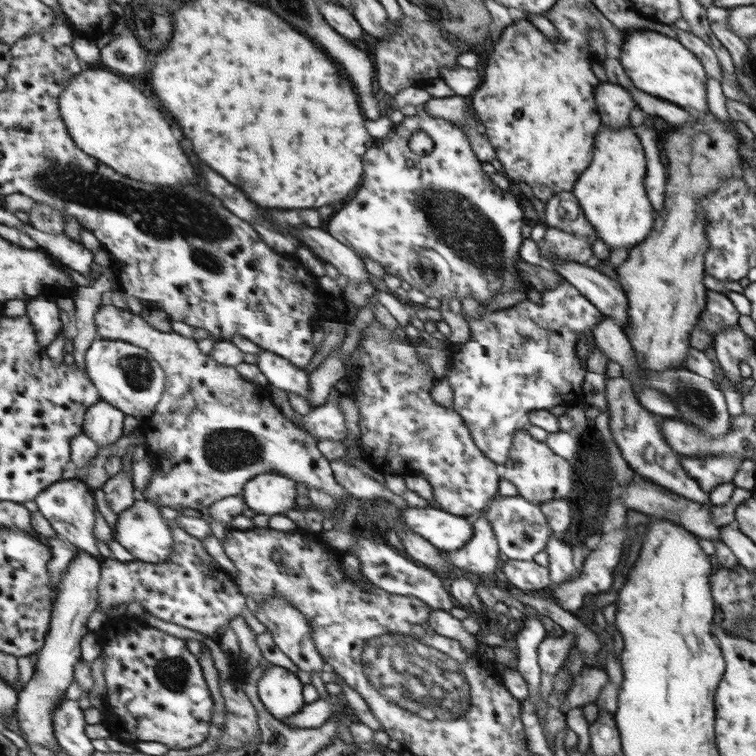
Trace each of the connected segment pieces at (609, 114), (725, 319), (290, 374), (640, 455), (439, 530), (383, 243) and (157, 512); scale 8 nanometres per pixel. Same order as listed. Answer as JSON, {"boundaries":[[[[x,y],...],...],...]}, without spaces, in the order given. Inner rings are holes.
{"boundaries":[[[[600,84],[594,96],[598,96],[598,112],[602,112],[602,120],[606,120],[608,128],[630,126],[630,112],[636,104],[624,88],[616,84]]],[[[708,290],[708,306],[705,307],[704,316],[700,320],[700,325],[704,330],[711,333],[711,336],[714,337],[715,343],[716,332],[723,330],[723,328],[731,328],[731,326],[738,325],[739,315],[739,312],[729,300],[727,294]]],[[[266,349],[259,353],[257,365],[270,384],[287,392],[295,392],[309,402],[310,375],[307,370],[296,366],[290,359]]],[[[606,376],[605,399],[609,416],[610,431],[619,446],[622,456],[637,476],[667,488],[670,492],[700,504],[711,504],[709,493],[704,492],[681,465],[682,454],[678,454],[662,437],[659,424],[666,418],[646,410],[636,397],[628,379]]],[[[408,507],[402,510],[402,518],[414,533],[431,542],[440,551],[459,550],[471,542],[472,526],[466,518],[448,514],[445,509]]],[[[432,104],[420,107],[414,116],[405,116],[402,122],[394,124],[392,130],[386,136],[379,138],[377,142],[378,144],[374,144],[374,148],[370,148],[370,156],[366,156],[366,184],[362,184],[362,188],[358,188],[356,196],[342,208],[342,212],[338,210],[336,216],[332,216],[332,220],[327,220],[324,223],[327,232],[332,233],[342,244],[352,246],[354,250],[358,250],[358,254],[376,260],[388,274],[396,275],[398,279],[408,281],[411,287],[418,289],[426,297],[435,297],[440,302],[449,302],[452,298],[461,301],[464,297],[471,297],[479,304],[484,303],[485,308],[492,301],[494,295],[508,293],[510,290],[518,290],[522,286],[522,278],[518,274],[516,262],[520,262],[518,250],[520,250],[522,244],[522,234],[520,232],[522,232],[522,226],[524,226],[524,210],[520,208],[518,198],[514,196],[512,188],[502,190],[492,184],[487,172],[482,170],[483,163],[478,160],[476,153],[473,151],[473,145],[467,132],[452,121],[440,116],[435,117],[434,105]],[[416,131],[424,131],[432,137],[435,144],[432,153],[420,157],[410,151],[409,138]]],[[[139,496],[132,508],[119,515],[115,539],[129,550],[136,560],[152,564],[160,564],[172,558],[177,544],[172,521],[164,519],[159,504],[142,496]]]]}

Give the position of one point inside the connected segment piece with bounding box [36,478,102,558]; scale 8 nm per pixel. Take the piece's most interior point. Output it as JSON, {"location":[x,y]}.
{"location":[70,505]}

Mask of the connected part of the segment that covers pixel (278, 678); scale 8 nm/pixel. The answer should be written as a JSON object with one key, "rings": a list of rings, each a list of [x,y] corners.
{"rings":[[[272,666],[266,670],[259,684],[259,692],[264,706],[284,722],[287,718],[298,715],[308,704],[305,684],[300,676],[282,666]]]}

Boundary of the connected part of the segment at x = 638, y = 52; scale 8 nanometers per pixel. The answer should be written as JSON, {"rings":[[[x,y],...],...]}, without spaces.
{"rings":[[[630,30],[622,44],[620,64],[628,74],[634,86],[642,92],[648,92],[656,98],[674,102],[695,114],[705,113],[709,109],[706,104],[706,71],[701,59],[694,52],[690,52],[680,40],[666,36],[653,30]]]}

